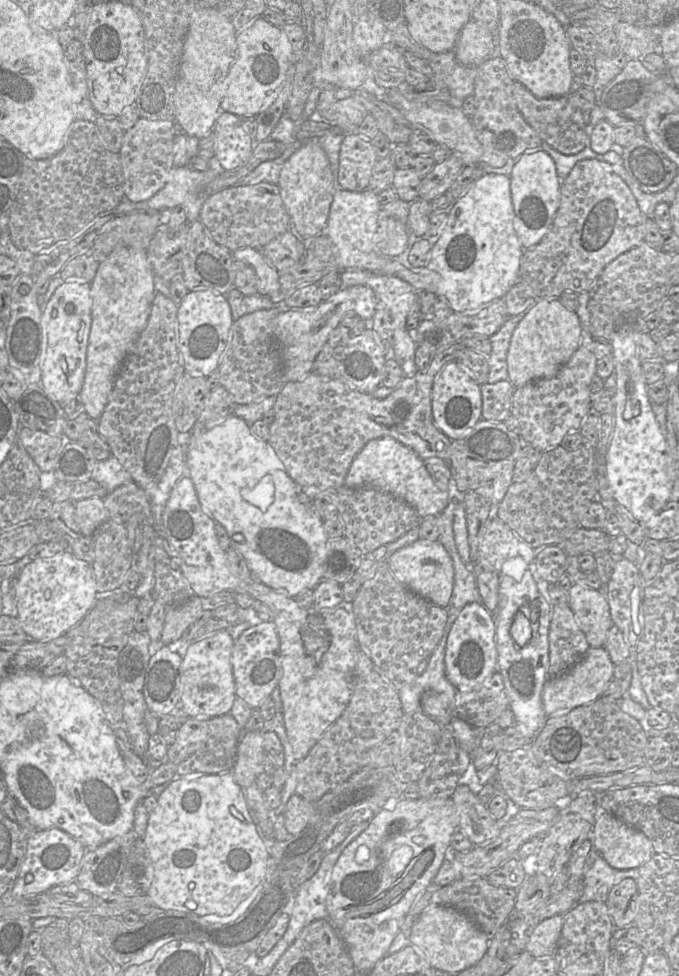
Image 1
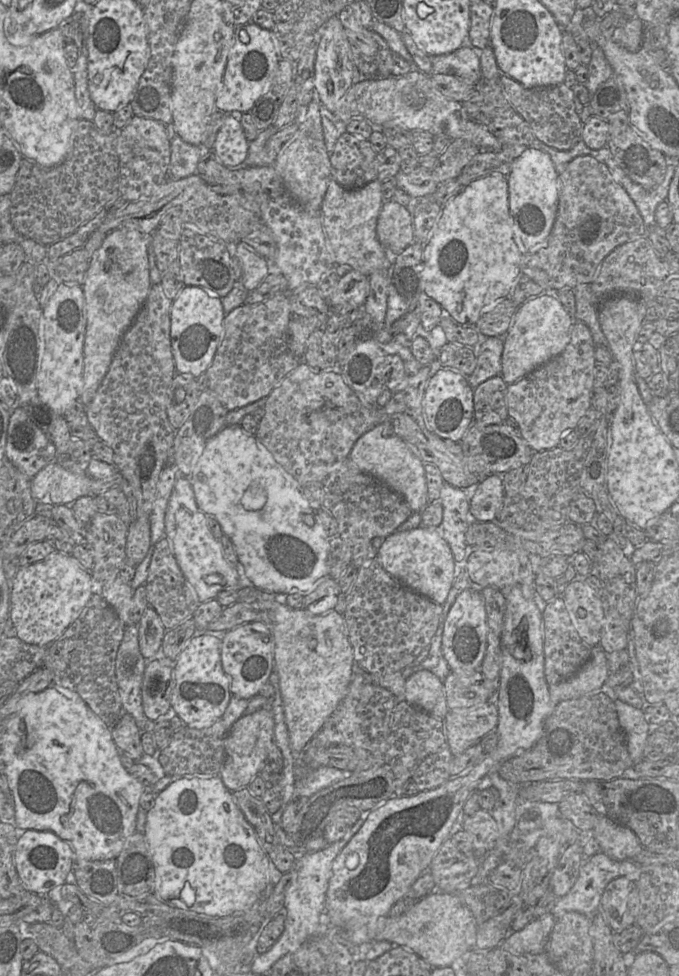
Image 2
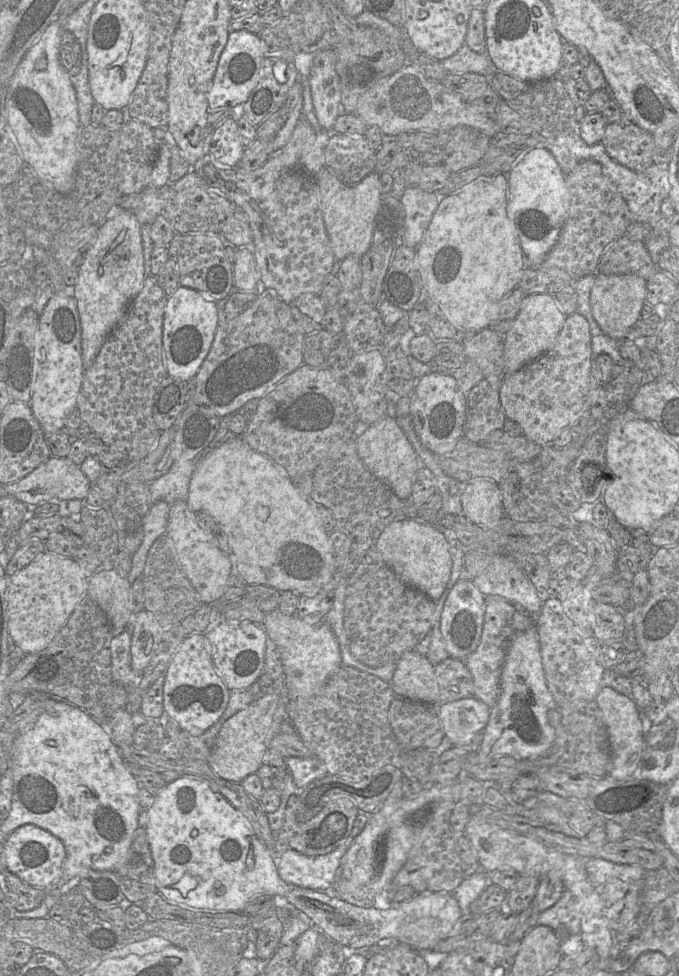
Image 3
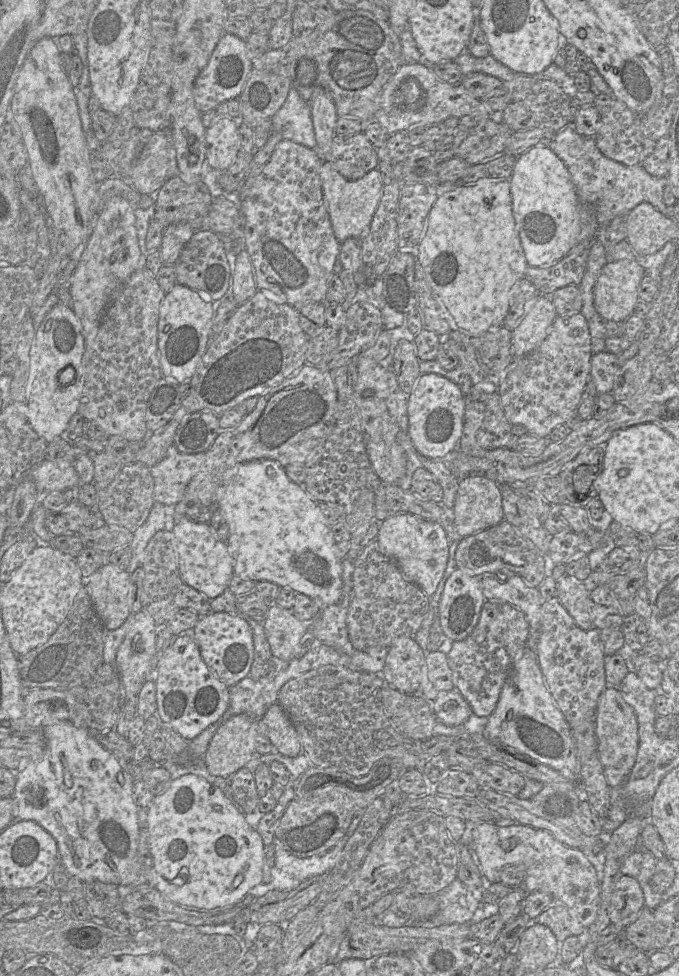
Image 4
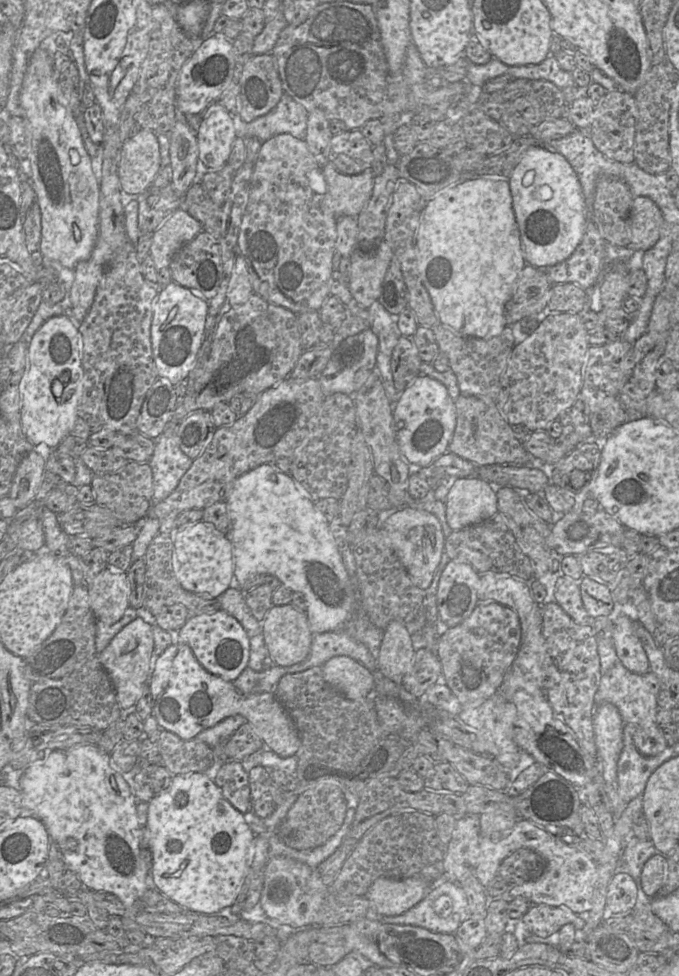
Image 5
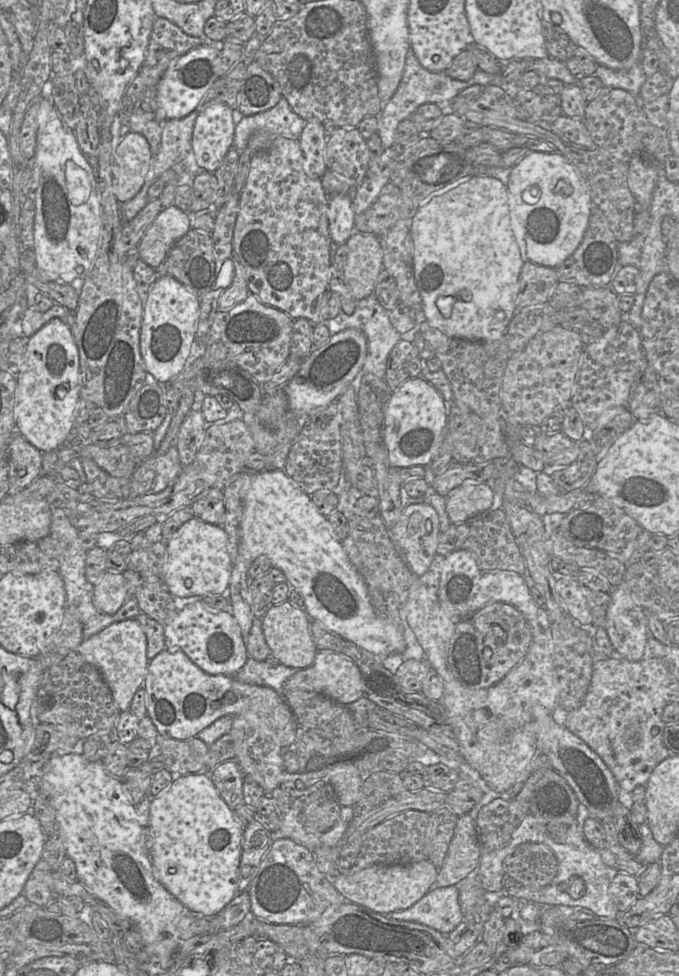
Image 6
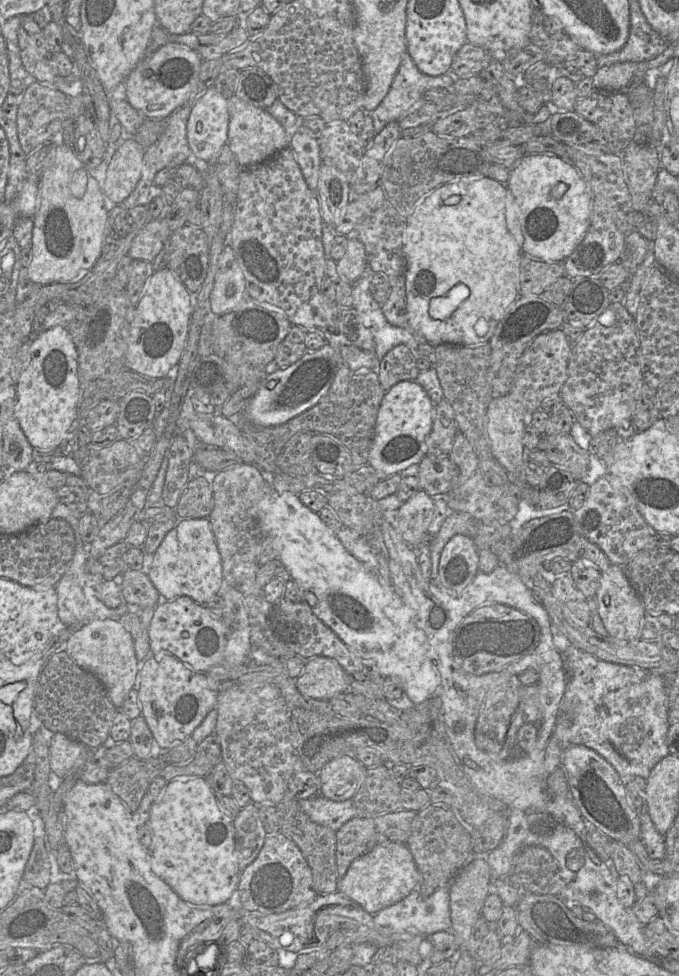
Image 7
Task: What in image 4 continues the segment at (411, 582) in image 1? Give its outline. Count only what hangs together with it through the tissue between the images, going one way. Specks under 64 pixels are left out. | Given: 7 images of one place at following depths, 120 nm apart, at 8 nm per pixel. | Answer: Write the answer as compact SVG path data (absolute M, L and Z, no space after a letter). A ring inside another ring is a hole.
M397 513L381 522L377 542L409 581L429 597L435 592L449 557L449 541L440 523L410 513Z

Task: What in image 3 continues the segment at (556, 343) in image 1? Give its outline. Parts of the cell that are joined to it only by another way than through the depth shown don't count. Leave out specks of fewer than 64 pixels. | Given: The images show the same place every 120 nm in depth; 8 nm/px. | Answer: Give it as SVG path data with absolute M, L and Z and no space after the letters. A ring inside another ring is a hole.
M551 294L526 295L510 330L504 335L504 371L511 373L539 358L555 343L566 315Z

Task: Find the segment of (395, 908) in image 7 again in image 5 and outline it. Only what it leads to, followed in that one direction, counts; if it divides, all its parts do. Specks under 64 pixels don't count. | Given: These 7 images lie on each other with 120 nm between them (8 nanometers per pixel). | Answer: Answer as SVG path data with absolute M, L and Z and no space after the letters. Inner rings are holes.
M442 879L433 883L431 890L417 905L400 915L380 916L383 922L413 925L437 933L454 934L458 927L472 917L466 894L460 884Z

